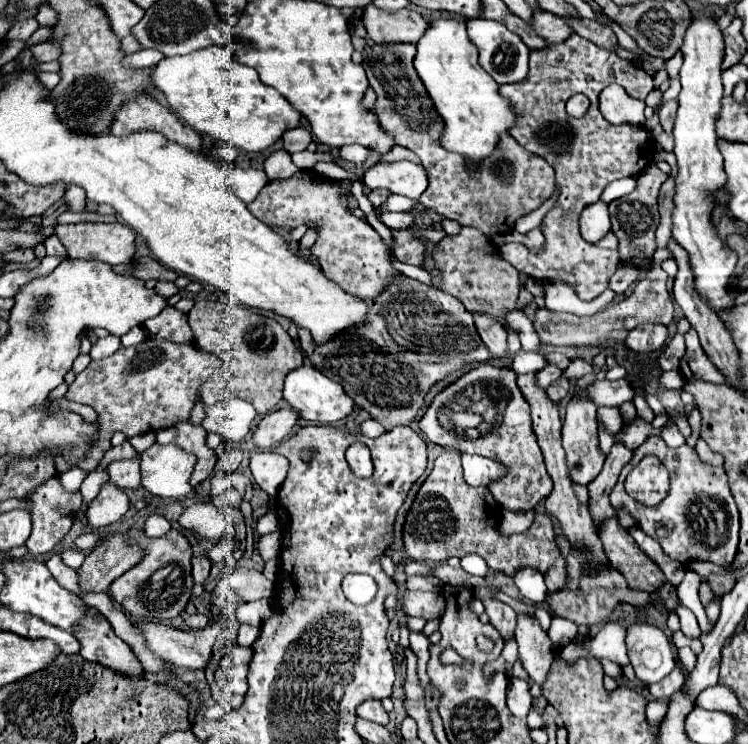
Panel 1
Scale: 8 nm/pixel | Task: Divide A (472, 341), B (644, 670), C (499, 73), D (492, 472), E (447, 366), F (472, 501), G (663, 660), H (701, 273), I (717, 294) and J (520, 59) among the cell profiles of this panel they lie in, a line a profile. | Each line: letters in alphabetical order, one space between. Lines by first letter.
A E
B G
C J
D
F
H I

